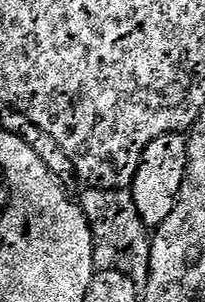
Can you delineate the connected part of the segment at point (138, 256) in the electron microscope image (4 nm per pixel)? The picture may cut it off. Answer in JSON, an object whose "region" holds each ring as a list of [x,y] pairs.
{"region":[[[83,188],[80,204],[94,236],[94,264],[120,273],[145,278],[150,267],[148,227],[136,211],[133,192],[124,189]]]}

